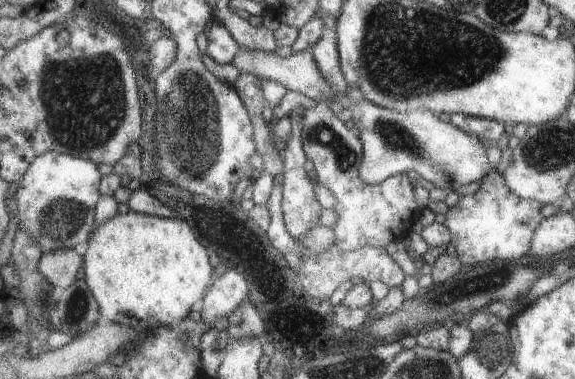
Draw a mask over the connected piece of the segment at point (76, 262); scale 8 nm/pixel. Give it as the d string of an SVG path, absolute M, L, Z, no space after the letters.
M66 248L66 250L43 254L38 260L36 272L62 289L74 284L80 268L83 268L81 252L78 252L77 248Z

